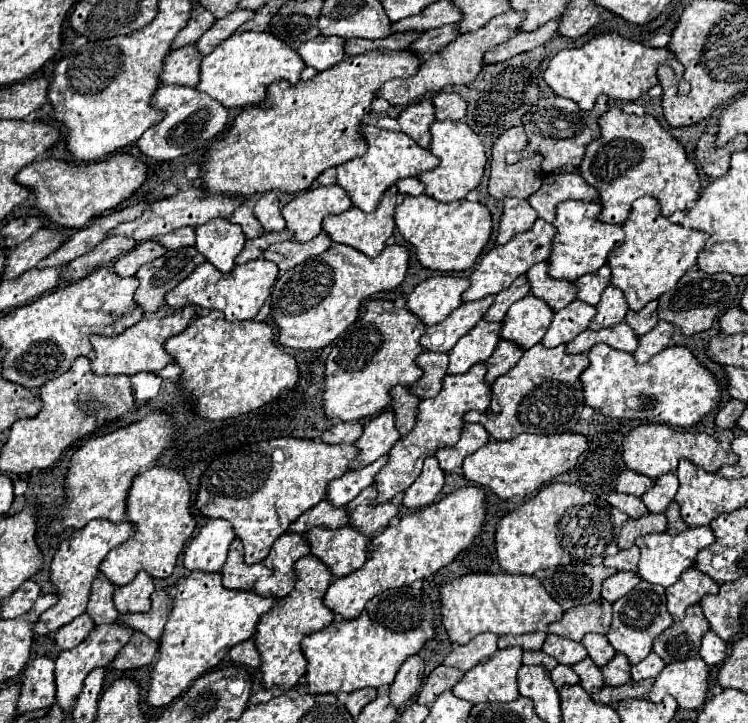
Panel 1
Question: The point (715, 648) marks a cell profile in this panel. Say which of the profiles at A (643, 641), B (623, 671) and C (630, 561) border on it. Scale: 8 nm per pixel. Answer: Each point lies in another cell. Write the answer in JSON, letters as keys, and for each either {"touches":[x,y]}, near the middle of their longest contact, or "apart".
{"A":"apart","B":"apart","C":"apart"}

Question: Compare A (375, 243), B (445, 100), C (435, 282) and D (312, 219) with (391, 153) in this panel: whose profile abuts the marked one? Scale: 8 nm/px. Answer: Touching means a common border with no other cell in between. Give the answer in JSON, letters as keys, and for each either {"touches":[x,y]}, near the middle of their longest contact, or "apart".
{"A":{"touches":[377,205]},"B":"apart","C":"apart","D":{"touches":[346,191]}}

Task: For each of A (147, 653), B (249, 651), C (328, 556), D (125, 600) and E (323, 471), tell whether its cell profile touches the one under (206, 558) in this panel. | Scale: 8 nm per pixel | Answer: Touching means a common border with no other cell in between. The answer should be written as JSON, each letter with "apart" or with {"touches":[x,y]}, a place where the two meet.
{"A":"apart","B":"apart","C":"apart","D":"apart","E":{"touches":[227,520]}}

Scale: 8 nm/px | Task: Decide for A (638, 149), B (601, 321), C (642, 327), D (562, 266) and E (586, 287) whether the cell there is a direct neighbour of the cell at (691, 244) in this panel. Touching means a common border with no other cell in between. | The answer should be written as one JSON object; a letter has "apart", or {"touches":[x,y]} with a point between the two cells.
{"A":{"touches":[644,196]},"B":{"touches":[623,294]},"C":{"touches":[644,306]},"D":{"touches":[619,245]},"E":{"touches":[610,271]}}

